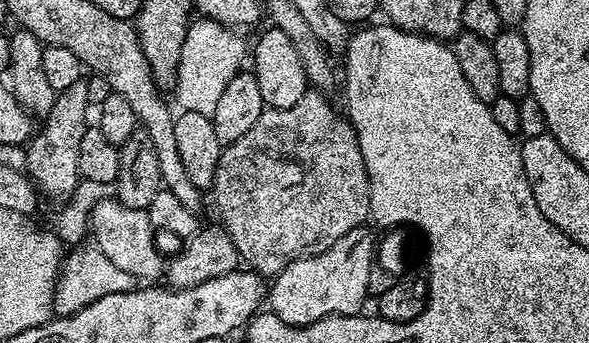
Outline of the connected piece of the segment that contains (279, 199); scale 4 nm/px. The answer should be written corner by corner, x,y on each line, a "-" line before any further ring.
309,91
305,95
301,95
301,99
297,99
297,103
293,103
293,107
288,109
264,108
256,116
255,121
249,127
249,131
245,131
245,135
241,135
241,139
237,139
231,145
226,146
223,154
219,156
213,194
215,193
215,205
219,208
219,217
223,220
221,222
222,228
233,239
240,258
246,264
248,261
251,264
248,266
260,275
277,274
286,265
292,265
293,262
299,261
303,257
312,257
325,252
329,247
333,247
333,243
337,243
337,239
341,239
349,231
360,228
364,224
363,220
368,220
371,211
371,192
367,190
367,168
363,162
359,141
355,138
355,128
346,119
338,121
331,114
331,109
327,106
327,101
322,95
324,96
319,91

